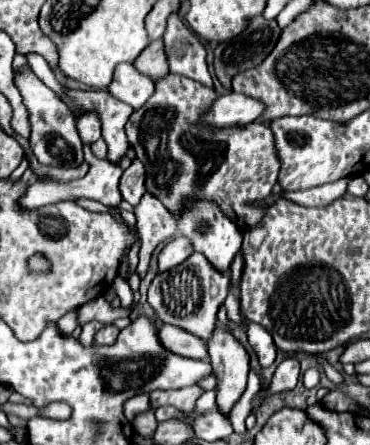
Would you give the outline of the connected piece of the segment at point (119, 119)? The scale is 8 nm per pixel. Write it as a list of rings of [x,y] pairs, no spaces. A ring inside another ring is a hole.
[[[66,88],[66,96],[72,100],[72,104],[82,112],[94,110],[102,122],[102,136],[108,144],[108,160],[118,162],[126,150],[128,140],[124,134],[124,124],[128,122],[132,108],[120,100],[116,100],[106,90],[72,90]]]

